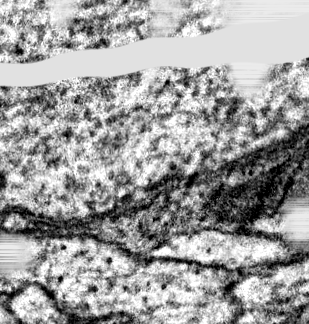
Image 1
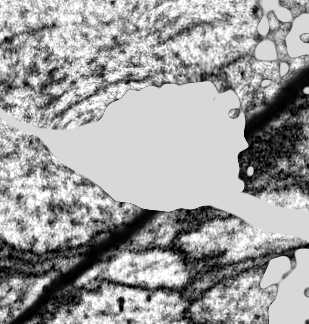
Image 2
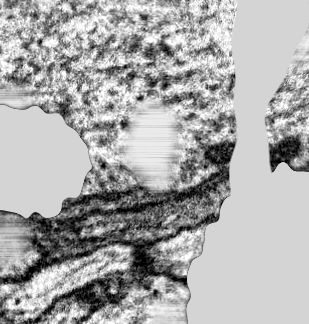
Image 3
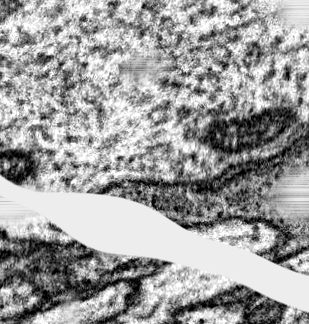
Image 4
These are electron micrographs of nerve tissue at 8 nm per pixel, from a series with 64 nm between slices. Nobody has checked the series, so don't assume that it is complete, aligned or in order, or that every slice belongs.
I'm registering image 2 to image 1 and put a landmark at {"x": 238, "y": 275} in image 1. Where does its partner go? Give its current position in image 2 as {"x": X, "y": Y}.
{"x": 182, "y": 296}

